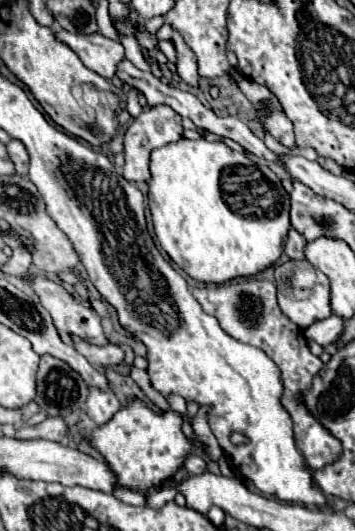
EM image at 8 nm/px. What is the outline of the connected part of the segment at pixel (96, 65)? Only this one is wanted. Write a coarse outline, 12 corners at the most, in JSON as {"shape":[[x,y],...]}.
{"shape":[[61,30],[89,70],[107,80],[125,58],[123,46],[99,32],[85,36]]}

